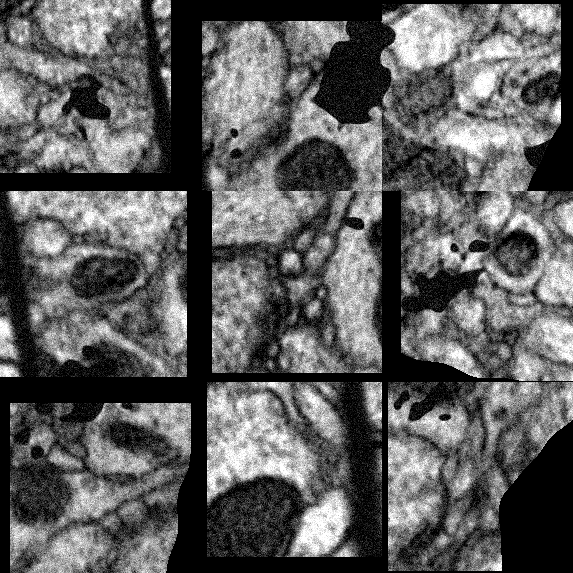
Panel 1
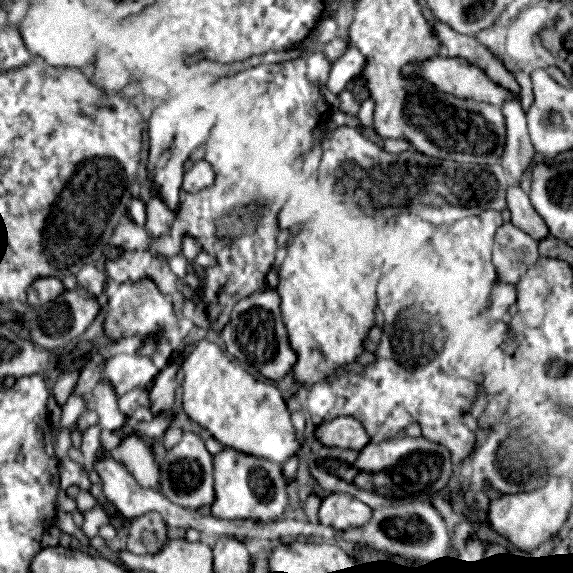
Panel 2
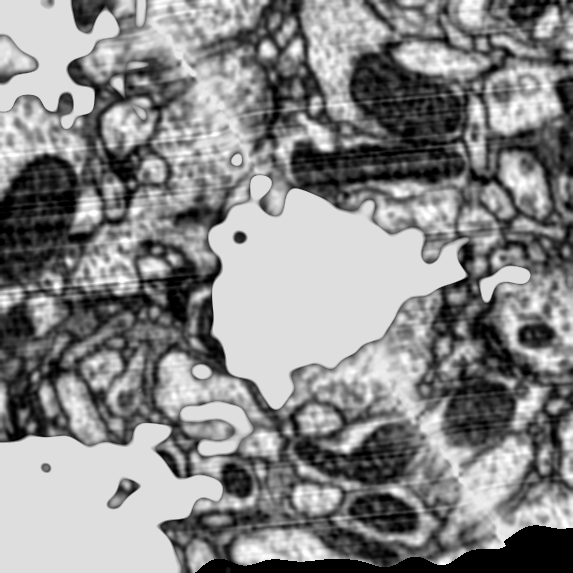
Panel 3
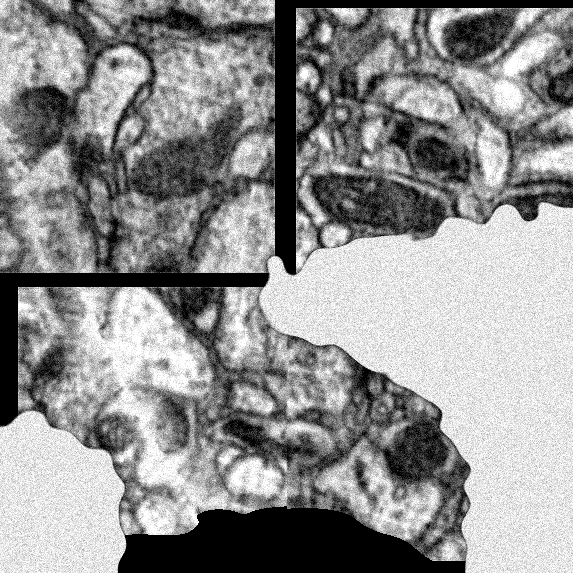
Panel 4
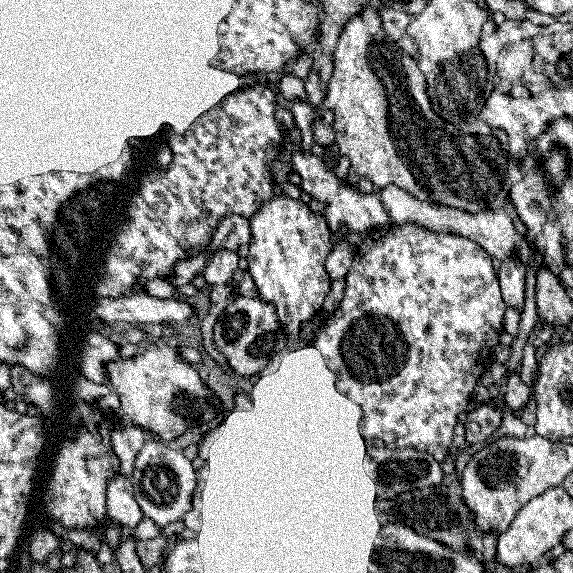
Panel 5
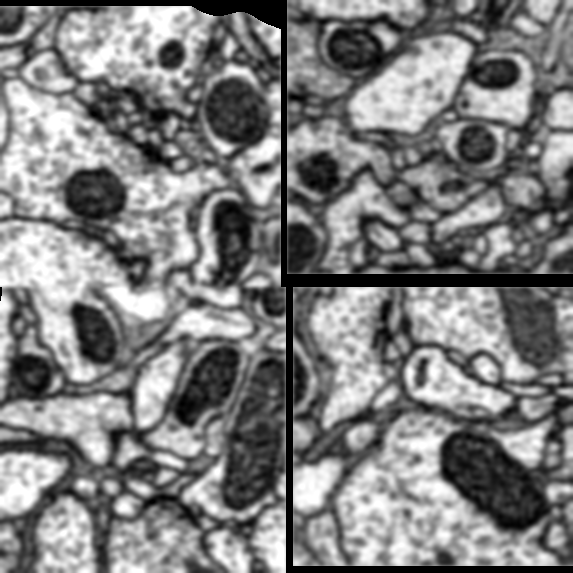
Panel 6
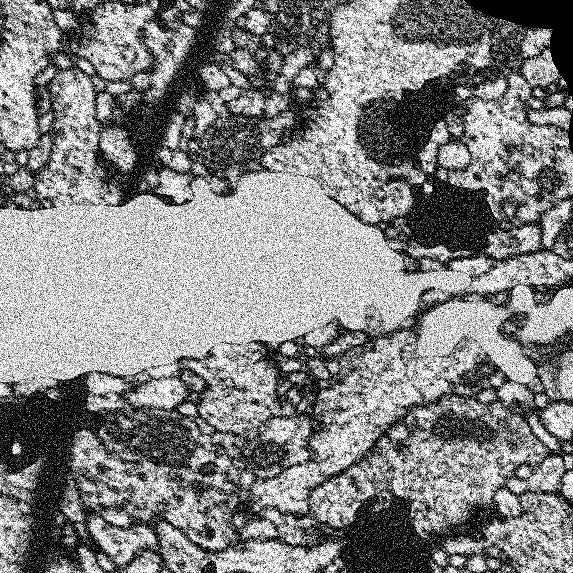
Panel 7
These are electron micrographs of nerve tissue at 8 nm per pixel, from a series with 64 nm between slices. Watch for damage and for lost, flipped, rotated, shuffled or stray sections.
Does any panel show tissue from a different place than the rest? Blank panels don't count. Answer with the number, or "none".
7

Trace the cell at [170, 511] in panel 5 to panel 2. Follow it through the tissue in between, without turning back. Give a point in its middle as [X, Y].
[186, 479]

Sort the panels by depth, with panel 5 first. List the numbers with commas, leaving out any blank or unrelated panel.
5, 1, 3, 2, 6, 4

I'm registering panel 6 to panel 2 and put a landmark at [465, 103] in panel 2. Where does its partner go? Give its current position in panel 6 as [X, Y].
[188, 368]

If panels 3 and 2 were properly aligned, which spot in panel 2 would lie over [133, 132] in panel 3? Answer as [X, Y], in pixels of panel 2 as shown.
[185, 135]

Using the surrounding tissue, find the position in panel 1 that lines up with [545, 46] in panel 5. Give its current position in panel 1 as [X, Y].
[516, 71]

